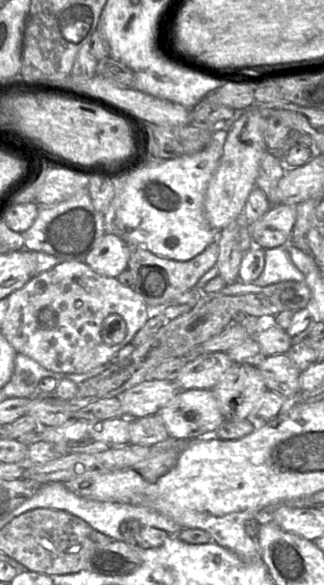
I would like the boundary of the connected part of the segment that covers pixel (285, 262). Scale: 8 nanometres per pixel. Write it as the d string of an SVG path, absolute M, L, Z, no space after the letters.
M286 246L265 250L265 267L254 285L265 287L282 281L305 281L306 275L292 263Z

